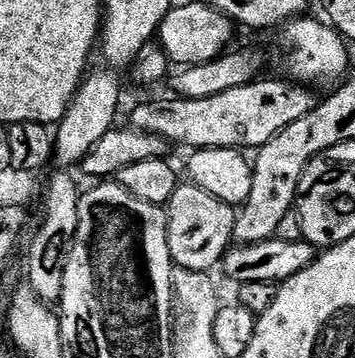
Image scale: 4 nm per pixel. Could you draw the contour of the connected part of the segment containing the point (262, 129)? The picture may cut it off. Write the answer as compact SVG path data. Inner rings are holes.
M259 77L254 82L217 93L217 97L181 99L170 97L160 103L143 103L131 111L130 126L167 140L168 144L180 143L186 149L200 147L233 147L258 149L277 137L281 129L289 129L293 121L305 117L314 109L317 96L310 86L283 79Z

